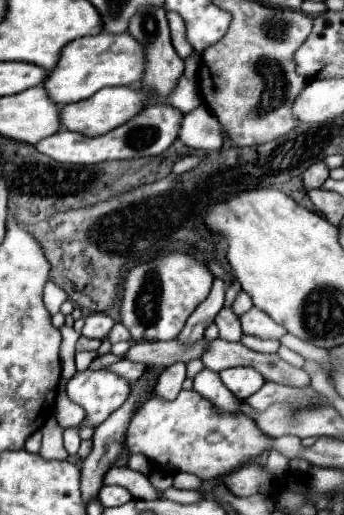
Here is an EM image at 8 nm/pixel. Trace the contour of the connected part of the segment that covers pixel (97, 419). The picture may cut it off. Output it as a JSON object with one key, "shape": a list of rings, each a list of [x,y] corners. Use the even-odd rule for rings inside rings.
{"shape":[[[107,368],[75,372],[67,384],[69,398],[87,412],[81,426],[99,426],[119,406],[123,406],[129,392],[131,382]]]}

